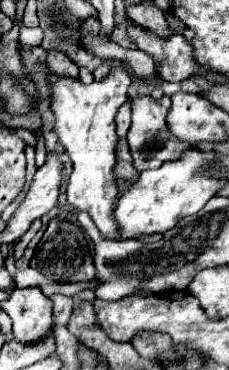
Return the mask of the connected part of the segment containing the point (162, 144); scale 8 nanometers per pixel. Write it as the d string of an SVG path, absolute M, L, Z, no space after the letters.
M165 95L161 101L153 101L151 97L133 97L133 121L131 121L131 129L127 133L127 141L129 141L129 149L133 155L133 163L139 171L145 169L155 169L165 161L177 159L181 155L183 149L187 149L187 143L181 143L167 127L165 127L165 117L167 111L171 109L171 99Z

